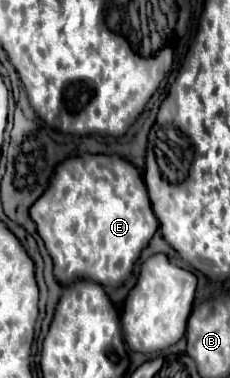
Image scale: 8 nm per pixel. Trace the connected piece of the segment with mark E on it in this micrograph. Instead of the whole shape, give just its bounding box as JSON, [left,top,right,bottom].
[31,156,159,286]

